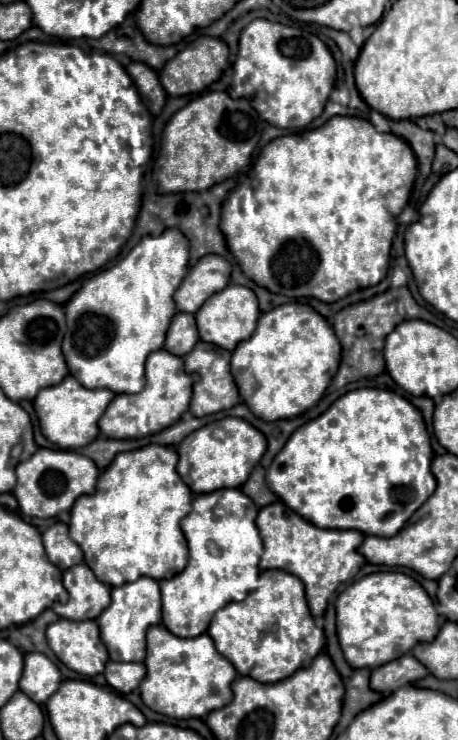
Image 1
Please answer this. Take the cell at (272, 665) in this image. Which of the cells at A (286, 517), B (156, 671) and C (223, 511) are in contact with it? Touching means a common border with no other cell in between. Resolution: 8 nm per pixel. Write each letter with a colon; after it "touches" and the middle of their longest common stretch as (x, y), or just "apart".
A: touches (300, 581)
B: touches (222, 654)
C: touches (246, 596)

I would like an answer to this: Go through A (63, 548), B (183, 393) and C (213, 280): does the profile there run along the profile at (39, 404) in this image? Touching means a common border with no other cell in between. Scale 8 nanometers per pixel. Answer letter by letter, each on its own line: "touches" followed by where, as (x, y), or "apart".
A: apart
B: touches (102, 415)
C: apart

